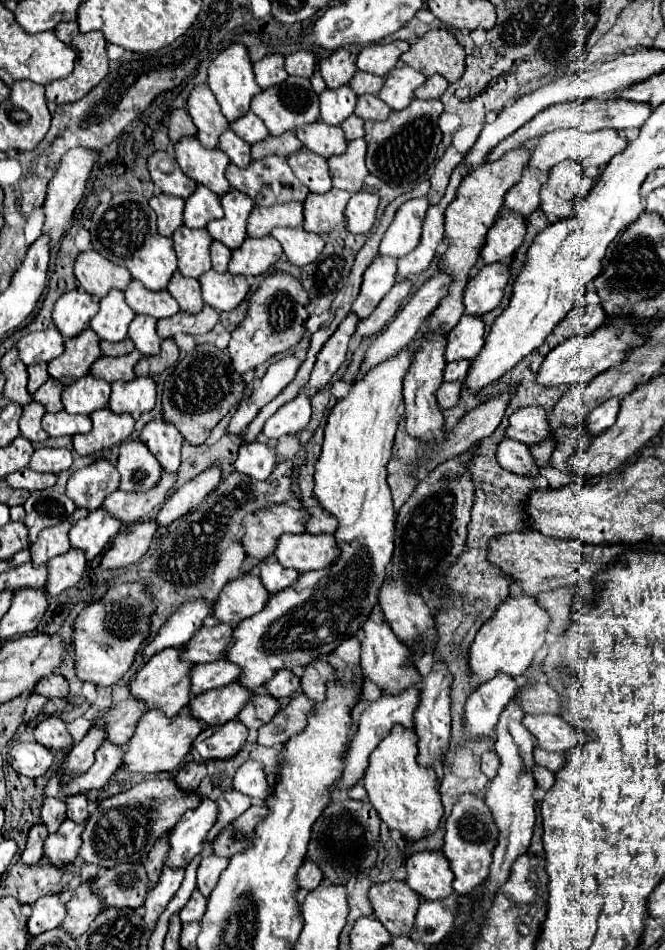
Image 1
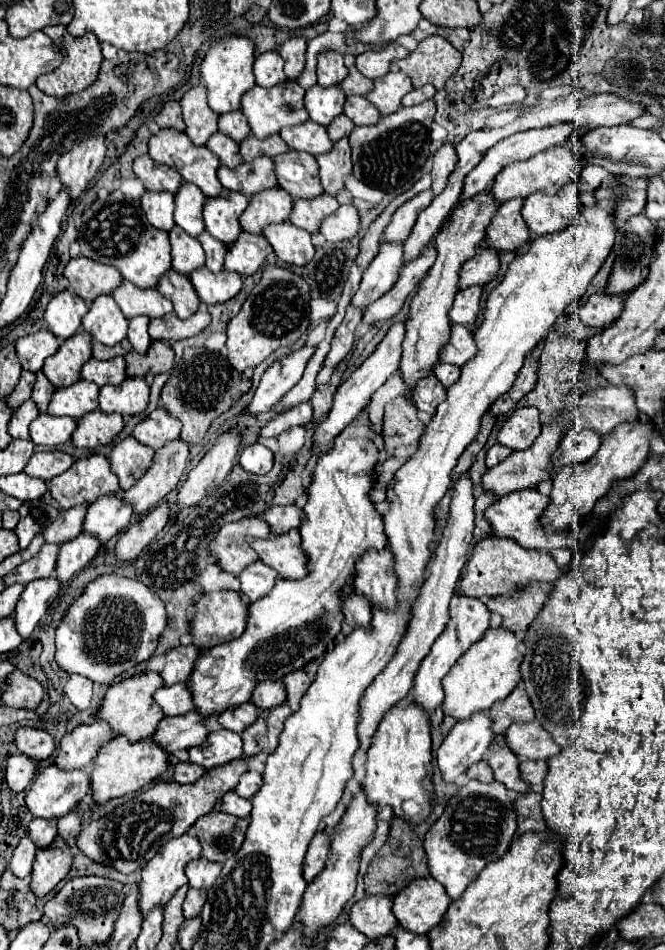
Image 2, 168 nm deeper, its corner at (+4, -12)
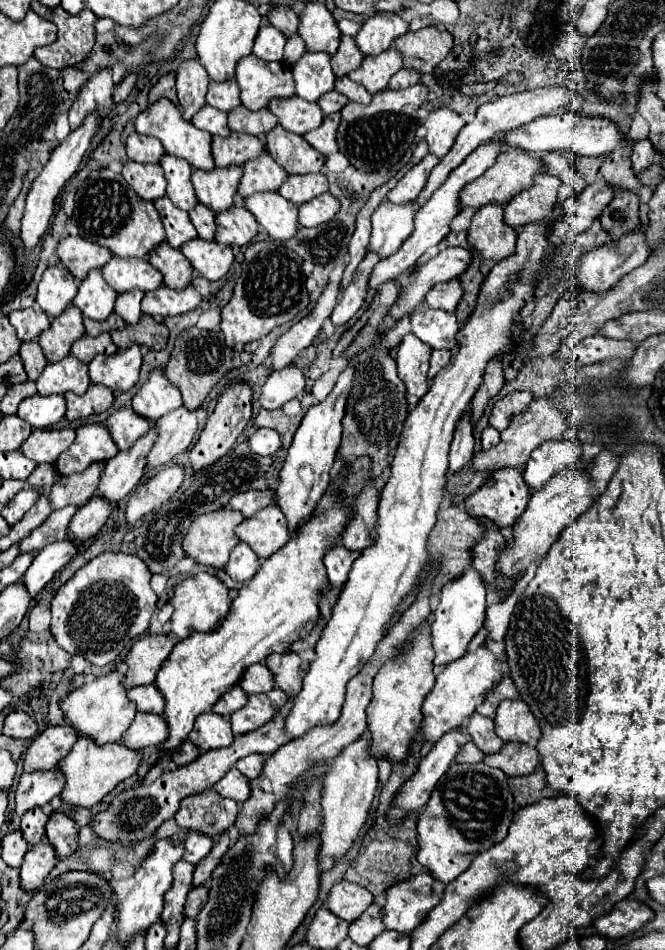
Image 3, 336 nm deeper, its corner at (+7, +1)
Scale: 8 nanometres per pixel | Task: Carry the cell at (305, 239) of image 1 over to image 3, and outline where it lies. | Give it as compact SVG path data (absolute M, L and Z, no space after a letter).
M262 192L244 198L246 208L274 240L288 240L298 230L298 208L278 192Z

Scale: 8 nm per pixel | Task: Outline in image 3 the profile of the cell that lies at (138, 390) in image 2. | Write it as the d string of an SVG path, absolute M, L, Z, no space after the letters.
M132 344L126 350L118 350L112 356L94 356L88 364L90 380L108 386L110 390L126 392L138 382L142 364L140 346Z

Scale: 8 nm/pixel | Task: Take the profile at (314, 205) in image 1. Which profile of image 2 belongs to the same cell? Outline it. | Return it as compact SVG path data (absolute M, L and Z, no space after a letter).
M327 193L315 199L299 199L293 205L289 221L299 229L305 229L307 233L319 233L319 225L323 223L323 217L335 213L335 209L339 209L339 203L335 197Z

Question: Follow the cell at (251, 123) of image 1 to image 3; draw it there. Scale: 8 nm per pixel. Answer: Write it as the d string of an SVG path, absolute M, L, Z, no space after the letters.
M232 78L232 80L224 80L220 84L210 82L206 102L222 112L230 112L232 108L240 106L240 88L238 88L236 80Z

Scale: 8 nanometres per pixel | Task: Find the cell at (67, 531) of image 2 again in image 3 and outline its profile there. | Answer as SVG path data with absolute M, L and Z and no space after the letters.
M92 464L92 468L86 468L80 474L60 476L48 496L52 508L58 510L68 504L76 504L76 506L86 504L96 494L96 484L100 482L102 470L104 470L104 464Z

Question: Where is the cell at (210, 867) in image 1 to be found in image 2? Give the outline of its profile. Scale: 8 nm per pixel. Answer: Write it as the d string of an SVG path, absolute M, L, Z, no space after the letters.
M197 859L197 861L191 861L187 867L185 867L185 875L189 879L189 887L193 889L209 889L215 885L217 877L221 873L221 863L213 863L213 861L207 861L207 859Z

